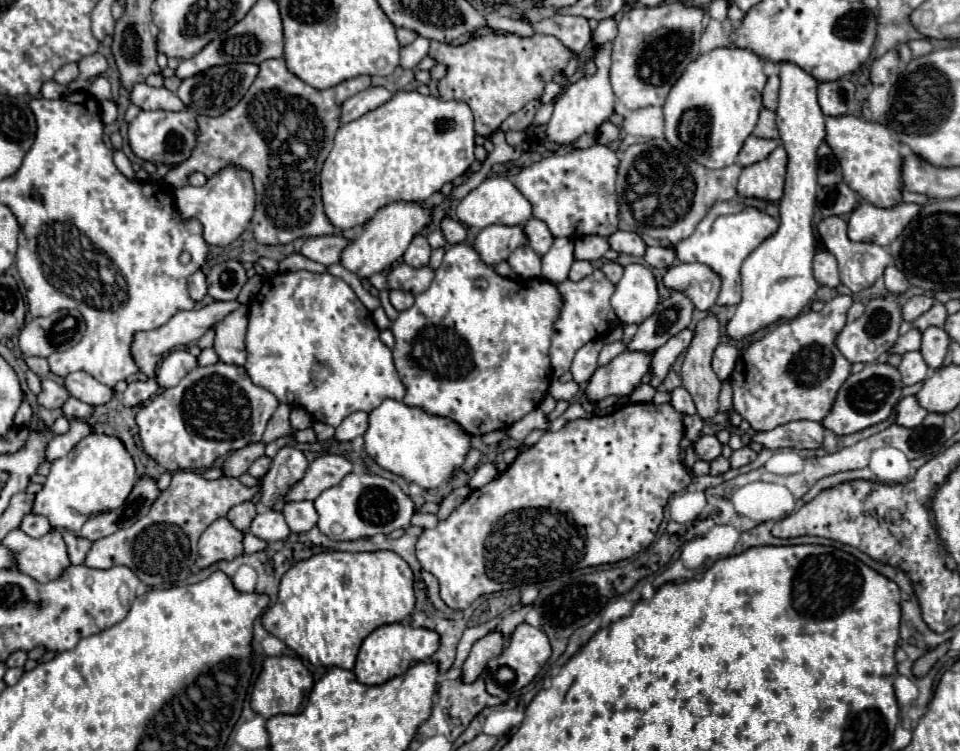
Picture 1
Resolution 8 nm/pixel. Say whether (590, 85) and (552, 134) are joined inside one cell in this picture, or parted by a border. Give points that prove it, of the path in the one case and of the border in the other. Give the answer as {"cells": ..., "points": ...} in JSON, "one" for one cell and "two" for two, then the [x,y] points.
{"cells":"one","points":[[578,112],[558,136]]}

